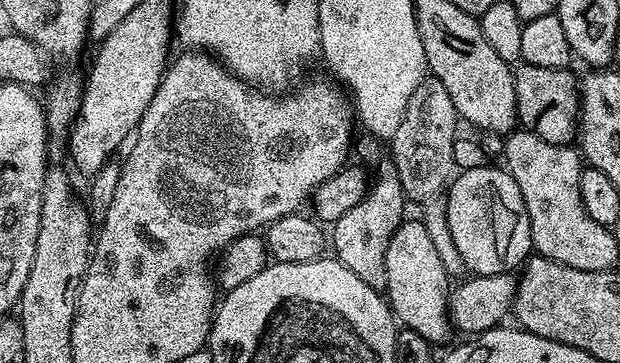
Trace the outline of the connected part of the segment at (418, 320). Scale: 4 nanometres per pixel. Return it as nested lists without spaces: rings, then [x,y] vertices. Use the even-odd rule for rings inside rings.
[[[403,219],[388,242],[388,254],[384,258],[386,286],[384,295],[402,328],[410,328],[432,346],[439,346],[452,333],[448,315],[448,301],[452,291],[452,276],[440,260],[435,244],[425,229],[423,221]]]

